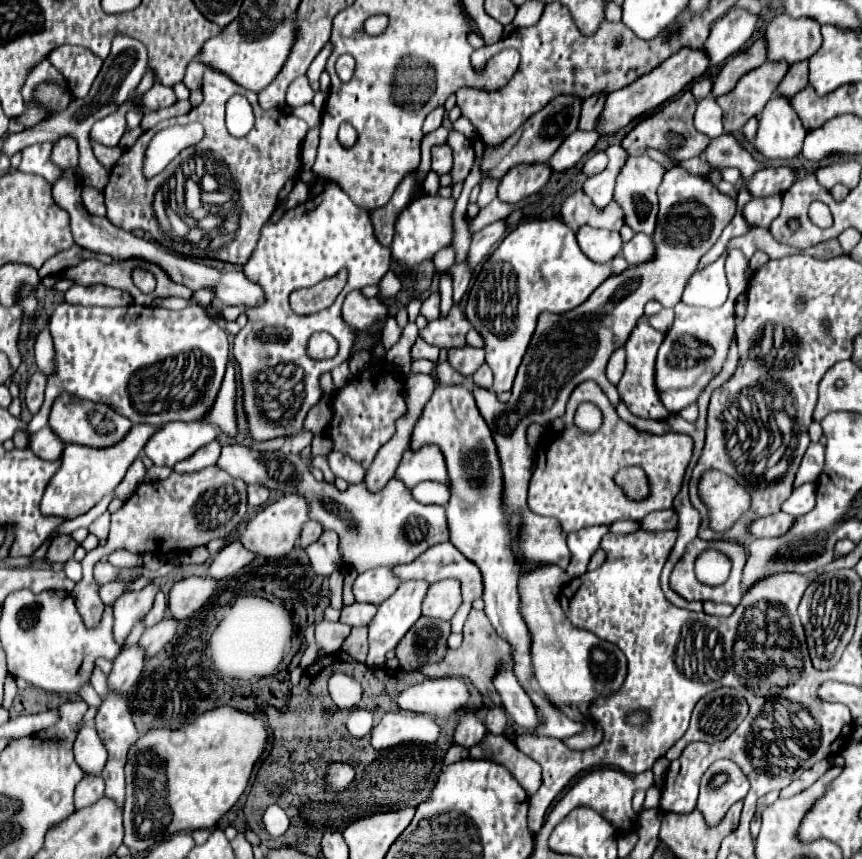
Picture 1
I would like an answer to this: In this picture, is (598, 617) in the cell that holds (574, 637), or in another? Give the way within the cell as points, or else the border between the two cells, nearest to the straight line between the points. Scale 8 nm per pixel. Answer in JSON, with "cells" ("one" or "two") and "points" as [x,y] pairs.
{"cells":"two","points":[[559,599],[566,618],[575,627],[593,632],[596,636],[601,637],[602,640],[616,644],[621,650]]}

